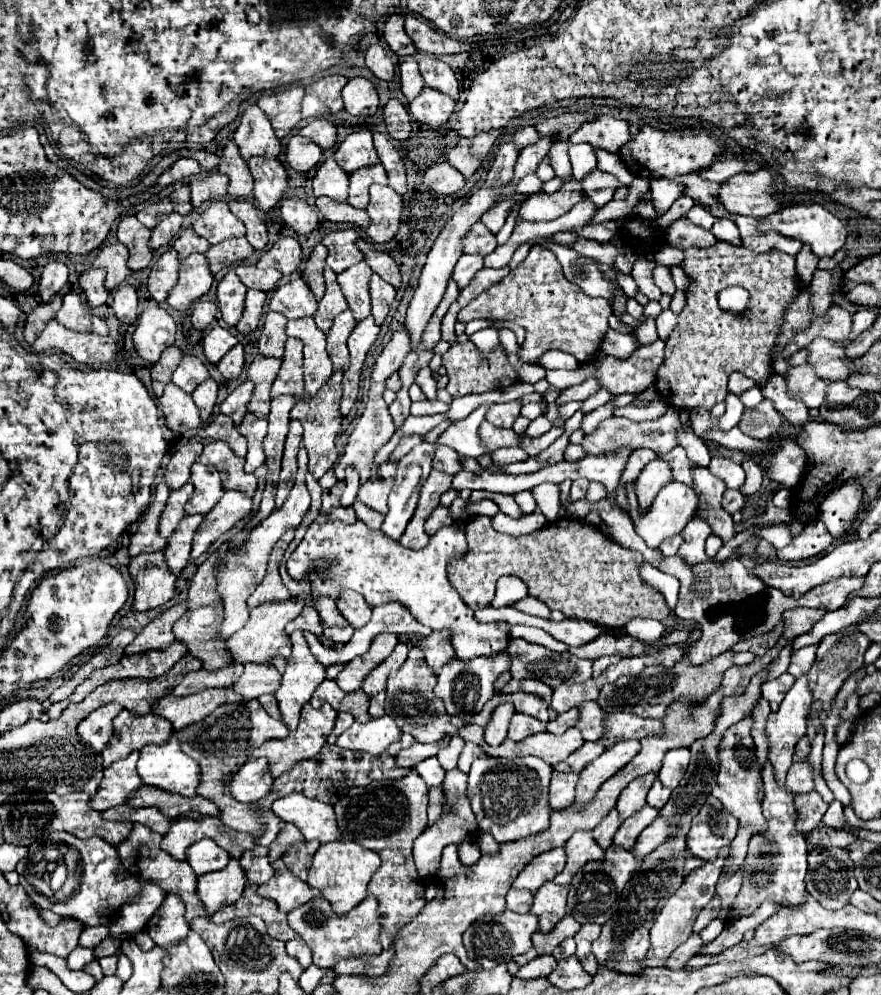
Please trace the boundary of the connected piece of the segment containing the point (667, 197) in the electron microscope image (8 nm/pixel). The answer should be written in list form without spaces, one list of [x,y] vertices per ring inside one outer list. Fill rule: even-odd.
[[[668,178],[652,179],[650,191],[652,191],[654,209],[658,215],[664,215],[664,211],[674,203],[674,199],[682,195],[682,187]]]

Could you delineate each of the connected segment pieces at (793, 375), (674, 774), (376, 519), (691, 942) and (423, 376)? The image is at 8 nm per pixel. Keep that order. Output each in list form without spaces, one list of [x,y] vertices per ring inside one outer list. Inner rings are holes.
[[[808,365],[792,367],[792,369],[788,369],[784,379],[786,379],[788,395],[798,401],[804,401],[804,405],[808,409],[816,409],[824,403],[824,391],[830,381],[816,379],[812,367],[808,367]]]
[[[672,749],[664,755],[664,765],[658,773],[658,779],[664,783],[664,787],[668,789],[676,789],[680,779],[686,773],[690,761],[690,751],[688,749]]]
[[[354,501],[354,511],[356,511],[356,517],[364,523],[364,525],[368,525],[370,529],[380,529],[380,525],[382,525],[382,519],[384,519],[384,515],[380,515],[380,513],[376,513],[376,511],[372,511],[370,507],[364,507],[364,503],[362,501]]]
[[[690,935],[690,939],[688,939],[686,943],[682,943],[680,947],[676,947],[676,951],[672,951],[672,955],[670,955],[668,961],[664,963],[664,967],[670,967],[672,971],[674,971],[674,969],[682,969],[684,963],[686,963],[690,957],[694,957],[694,955],[700,951],[702,945],[704,945],[704,943],[702,943],[700,935]]]
[[[428,365],[422,367],[422,369],[416,373],[414,383],[426,393],[426,397],[428,397],[430,401],[436,399],[436,379],[434,379],[434,373],[432,373],[432,369],[430,369]]]

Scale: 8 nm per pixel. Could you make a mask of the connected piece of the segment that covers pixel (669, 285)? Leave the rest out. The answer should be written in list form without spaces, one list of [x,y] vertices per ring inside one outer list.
[[[656,267],[654,271],[654,281],[656,285],[662,289],[662,293],[668,293],[668,295],[674,295],[676,287],[674,287],[674,281],[672,281],[672,273],[670,273],[670,267]]]

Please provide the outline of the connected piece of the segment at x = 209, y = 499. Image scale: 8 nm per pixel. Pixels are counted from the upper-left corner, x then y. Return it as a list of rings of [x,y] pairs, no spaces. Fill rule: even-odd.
[[[194,463],[190,481],[194,485],[194,493],[188,499],[184,511],[186,511],[186,515],[194,515],[194,513],[204,515],[224,495],[222,487],[220,487],[220,475],[216,475],[216,471],[212,471],[212,467],[204,467],[202,463]]]

